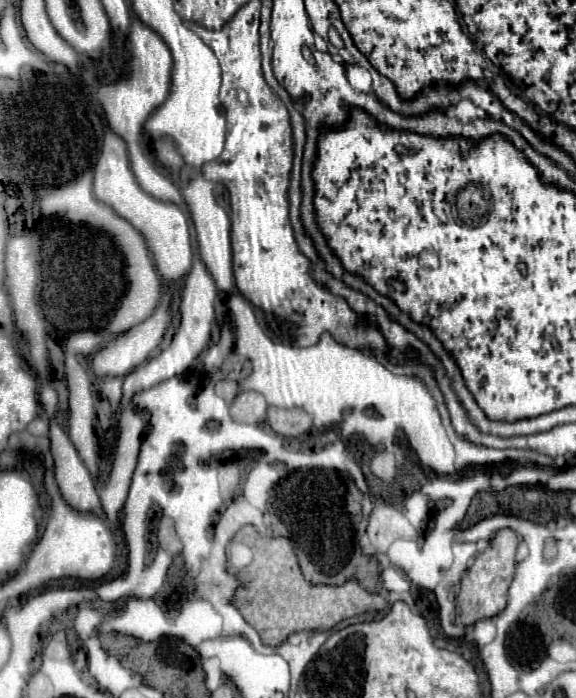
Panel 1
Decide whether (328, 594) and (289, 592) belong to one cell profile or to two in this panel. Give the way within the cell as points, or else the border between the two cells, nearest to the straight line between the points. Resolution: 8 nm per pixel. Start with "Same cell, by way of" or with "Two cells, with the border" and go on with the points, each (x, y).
Same cell, by way of (309, 600)

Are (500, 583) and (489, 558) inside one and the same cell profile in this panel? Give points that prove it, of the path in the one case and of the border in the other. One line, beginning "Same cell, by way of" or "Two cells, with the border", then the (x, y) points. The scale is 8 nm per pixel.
Same cell, by way of (495, 571)

